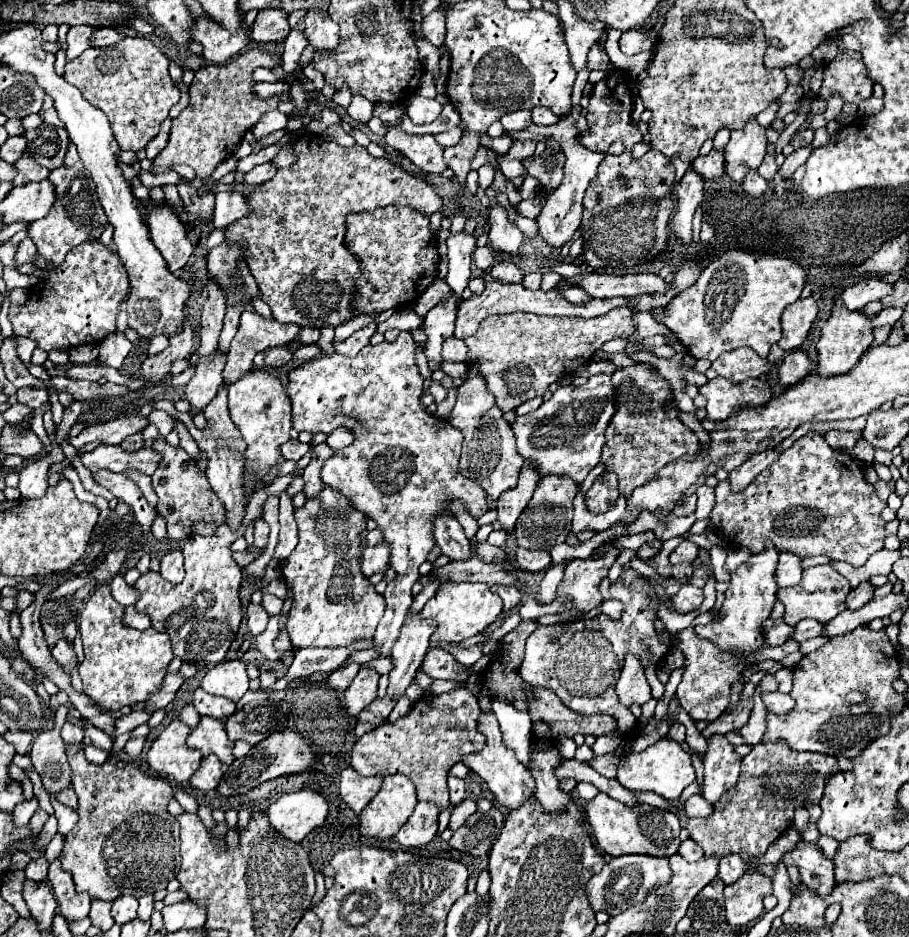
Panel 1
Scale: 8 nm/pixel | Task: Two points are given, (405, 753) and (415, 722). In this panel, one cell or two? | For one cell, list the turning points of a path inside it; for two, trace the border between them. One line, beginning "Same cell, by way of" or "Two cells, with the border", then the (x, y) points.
Same cell, by way of (409, 737)

